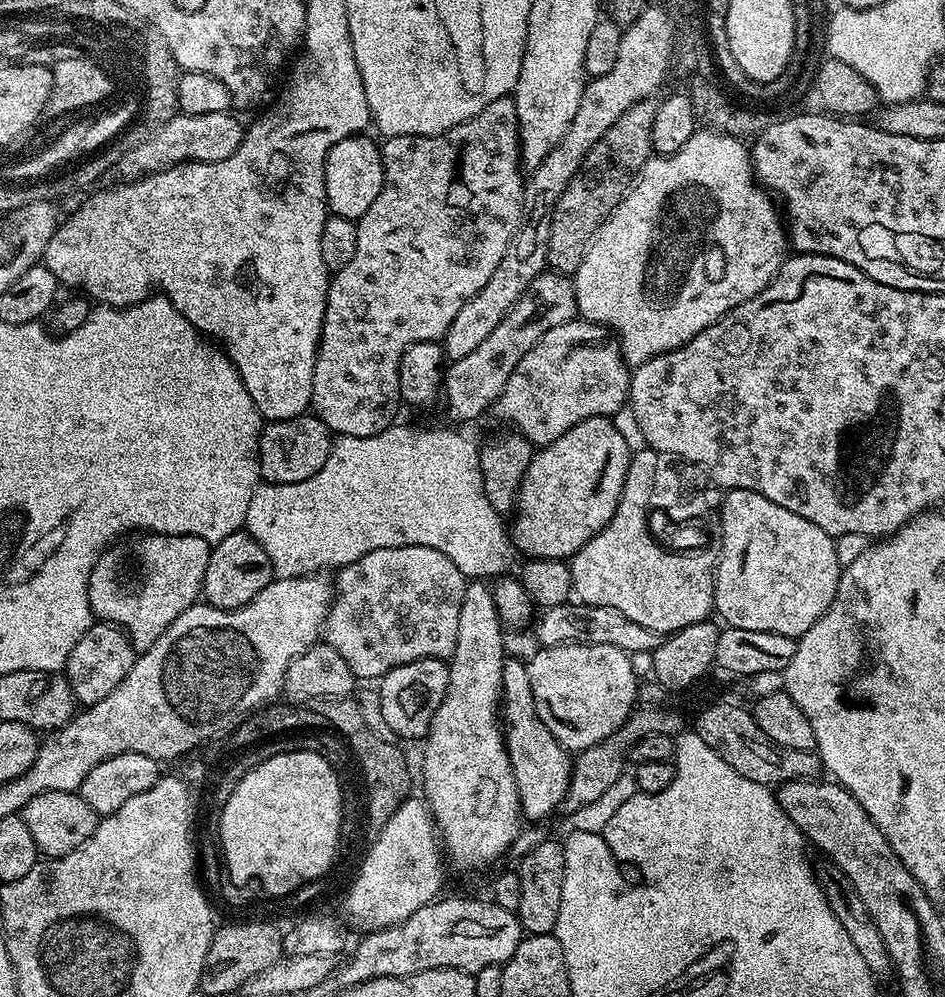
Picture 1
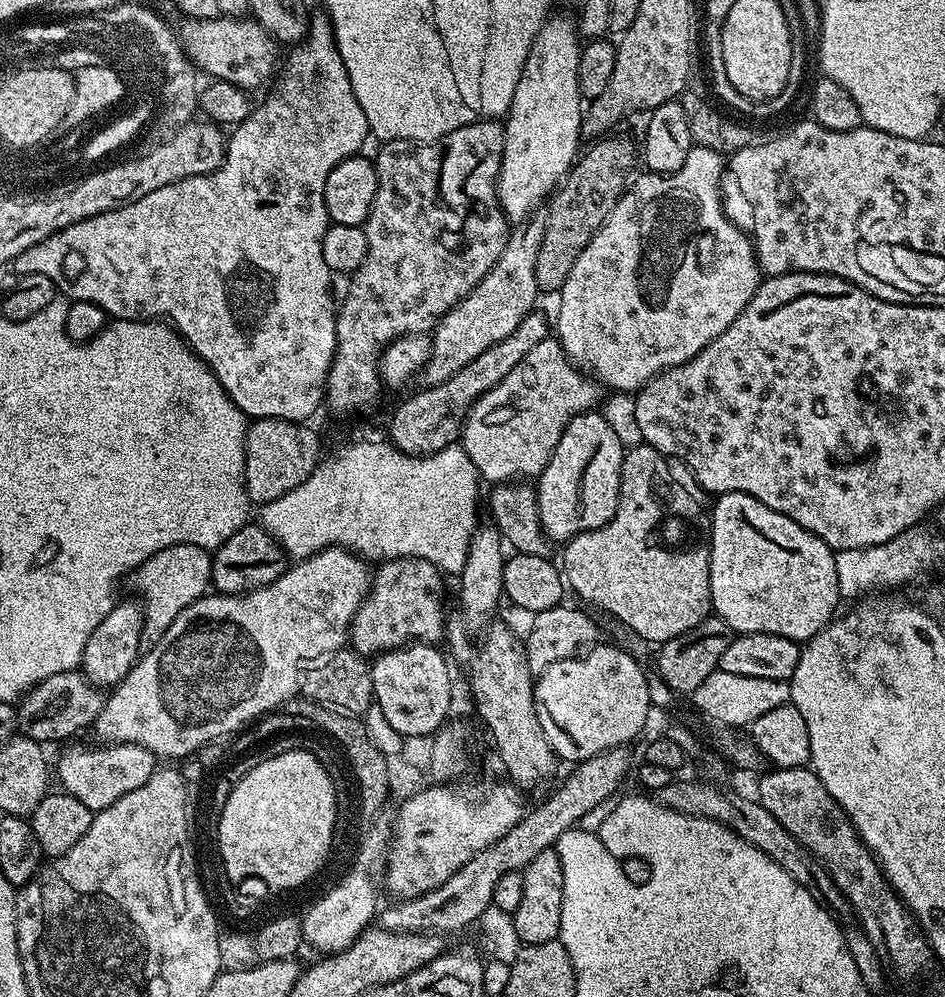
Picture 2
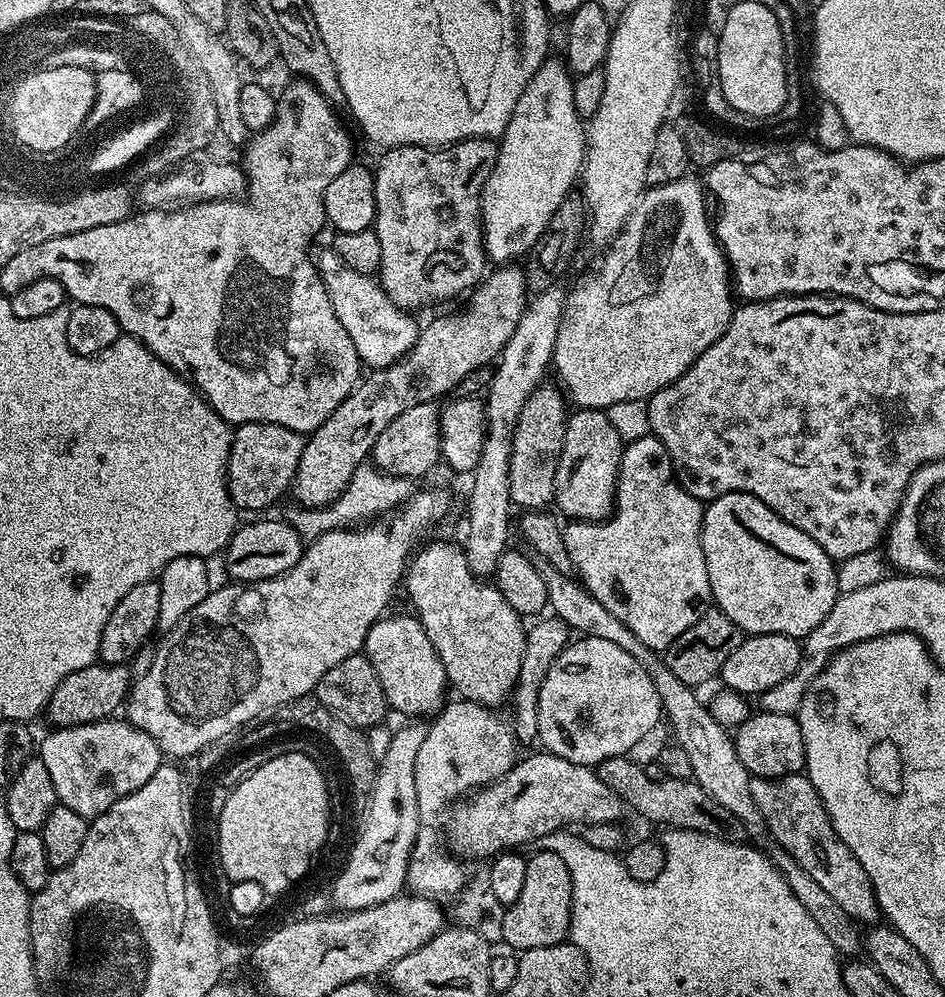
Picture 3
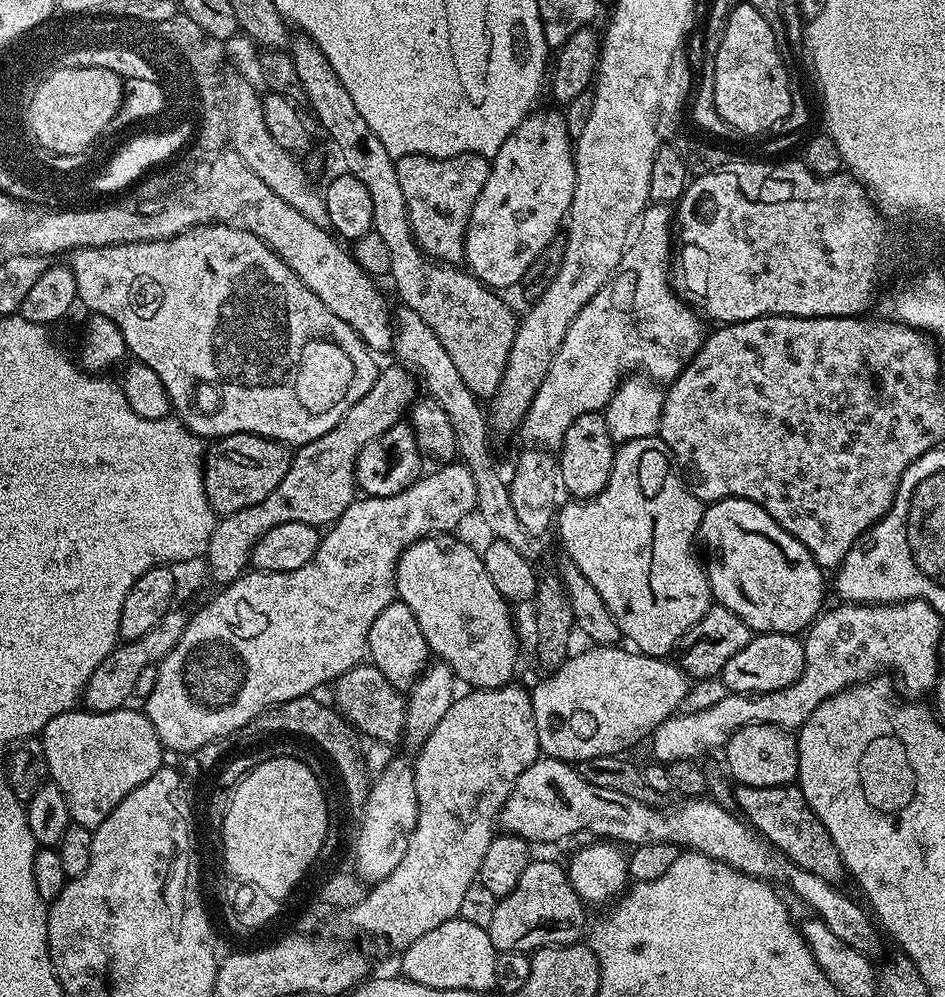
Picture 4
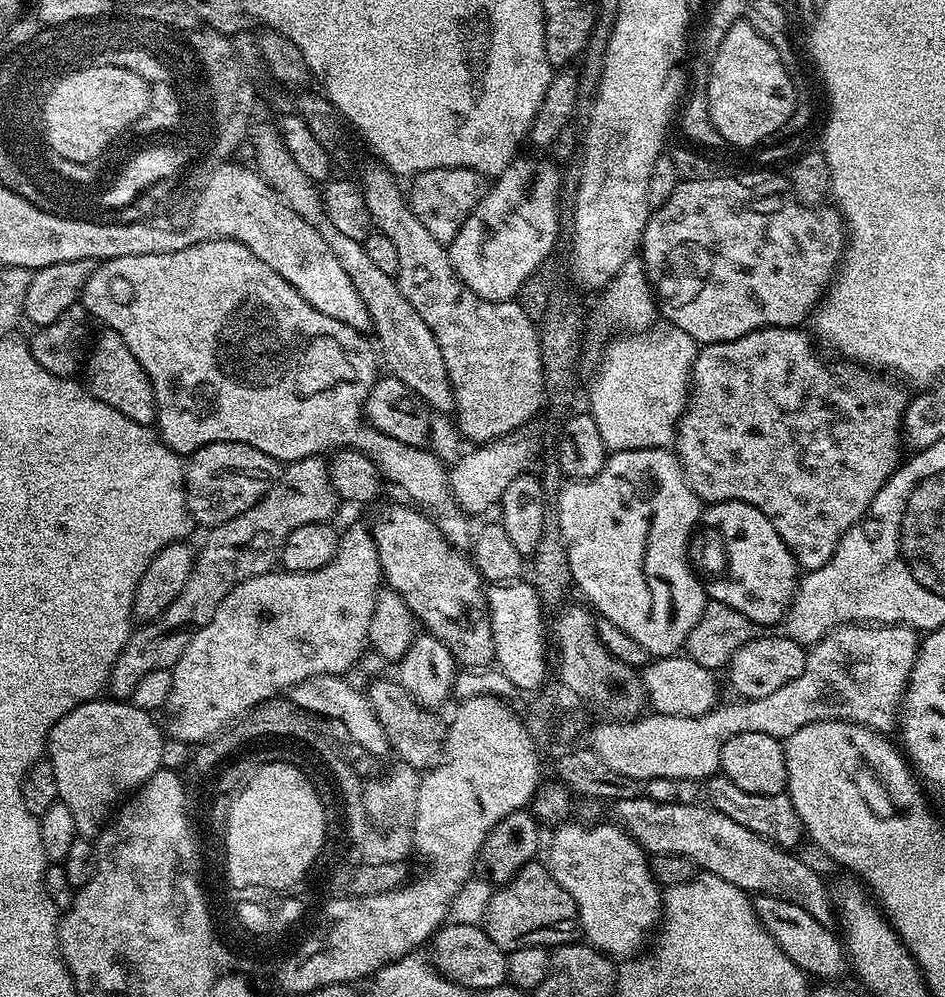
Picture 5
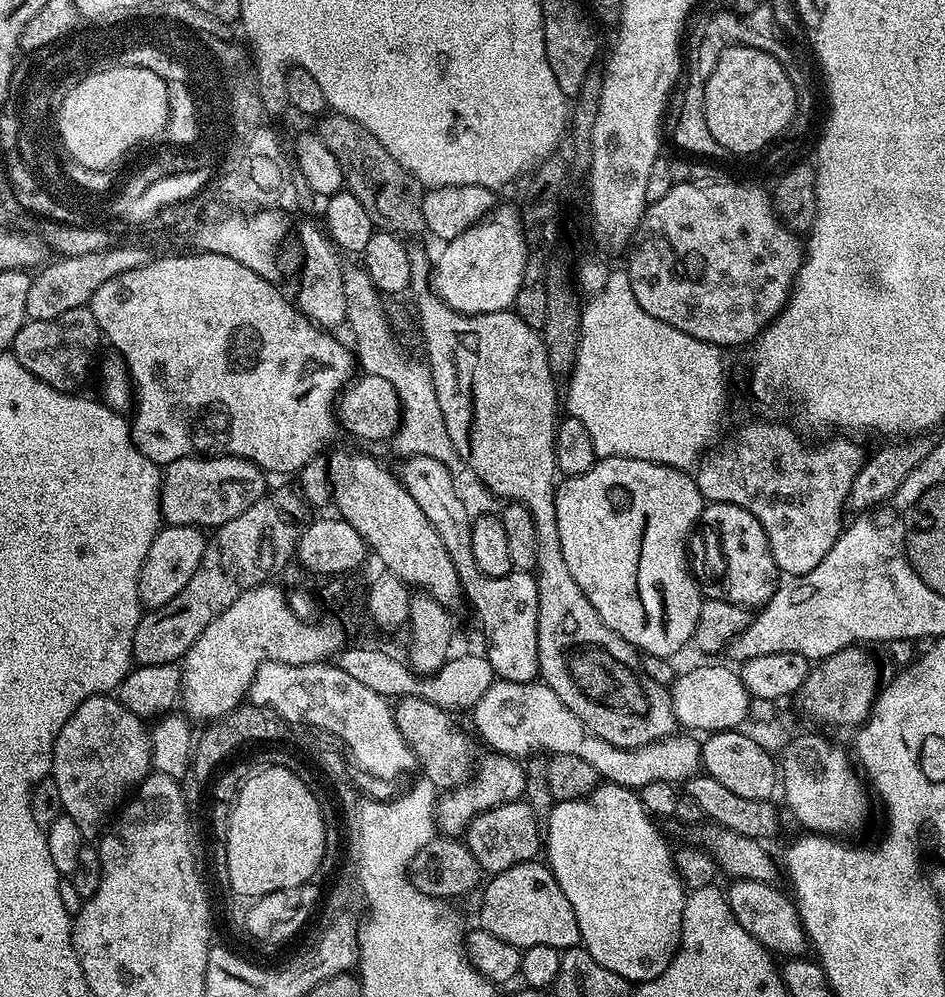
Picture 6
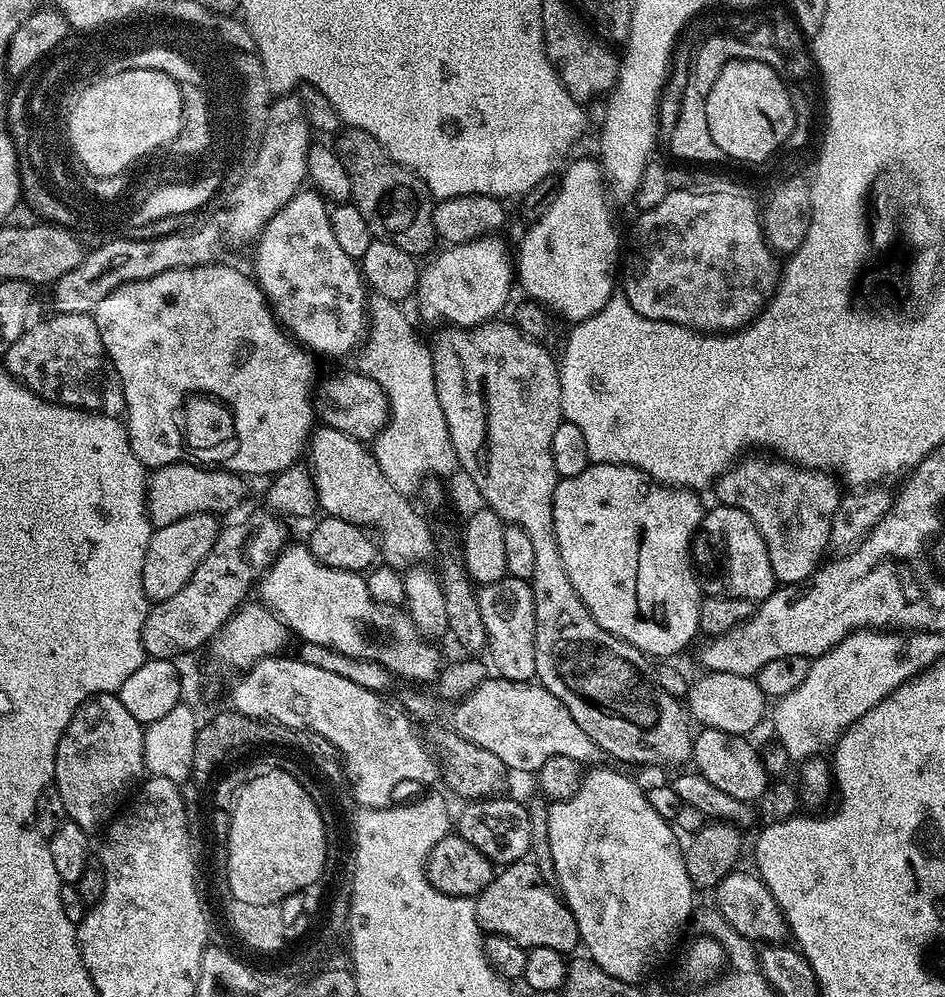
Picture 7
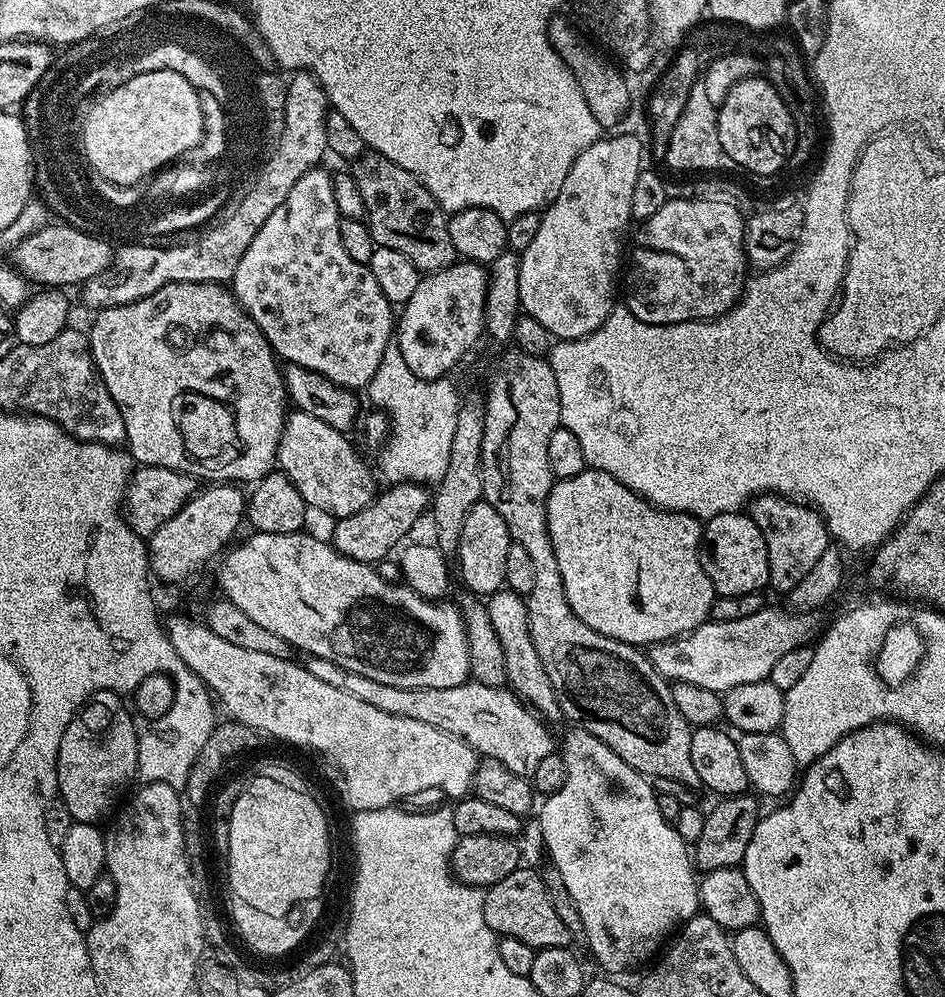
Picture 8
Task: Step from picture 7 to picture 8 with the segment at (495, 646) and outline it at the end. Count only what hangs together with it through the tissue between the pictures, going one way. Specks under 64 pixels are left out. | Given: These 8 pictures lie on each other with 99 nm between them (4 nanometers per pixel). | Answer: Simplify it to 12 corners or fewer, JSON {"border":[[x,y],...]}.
{"border":[[487,597],[509,687],[541,717],[560,700],[528,631],[528,602]]}

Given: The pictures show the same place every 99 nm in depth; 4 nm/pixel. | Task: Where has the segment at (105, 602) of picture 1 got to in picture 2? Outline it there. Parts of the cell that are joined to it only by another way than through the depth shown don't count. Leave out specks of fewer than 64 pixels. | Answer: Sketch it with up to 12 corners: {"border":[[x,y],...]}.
{"border":[[158,550],[131,580],[144,610],[140,647],[209,591],[212,552]]}

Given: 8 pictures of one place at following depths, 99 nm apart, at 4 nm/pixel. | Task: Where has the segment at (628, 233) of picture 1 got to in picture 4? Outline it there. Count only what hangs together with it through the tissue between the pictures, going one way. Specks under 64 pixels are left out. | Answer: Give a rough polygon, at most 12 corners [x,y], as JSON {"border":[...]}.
{"border":[[649,203],[519,426],[559,449],[629,374],[671,382],[705,321],[672,293],[673,209]]}

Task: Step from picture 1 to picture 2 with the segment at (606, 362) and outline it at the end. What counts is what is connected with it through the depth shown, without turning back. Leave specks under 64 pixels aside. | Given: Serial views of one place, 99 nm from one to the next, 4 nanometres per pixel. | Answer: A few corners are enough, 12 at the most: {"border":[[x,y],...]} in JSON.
{"border":[[559,339],[474,402],[462,447],[493,485],[539,478],[600,381]]}

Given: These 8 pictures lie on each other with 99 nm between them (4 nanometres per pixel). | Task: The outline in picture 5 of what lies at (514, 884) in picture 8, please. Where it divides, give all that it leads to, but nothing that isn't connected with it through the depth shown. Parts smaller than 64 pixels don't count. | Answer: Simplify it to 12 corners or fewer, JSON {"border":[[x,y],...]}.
{"border":[[543,863],[522,866],[484,908],[505,954],[571,944],[574,898]]}

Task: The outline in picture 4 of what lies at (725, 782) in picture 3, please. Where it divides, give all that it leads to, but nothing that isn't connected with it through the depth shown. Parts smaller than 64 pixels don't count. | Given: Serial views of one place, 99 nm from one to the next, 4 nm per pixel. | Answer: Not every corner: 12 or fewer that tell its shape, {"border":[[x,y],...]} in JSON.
{"border":[[403,306],[394,353],[446,410],[488,536],[539,561],[492,465],[490,420],[434,330]]}

